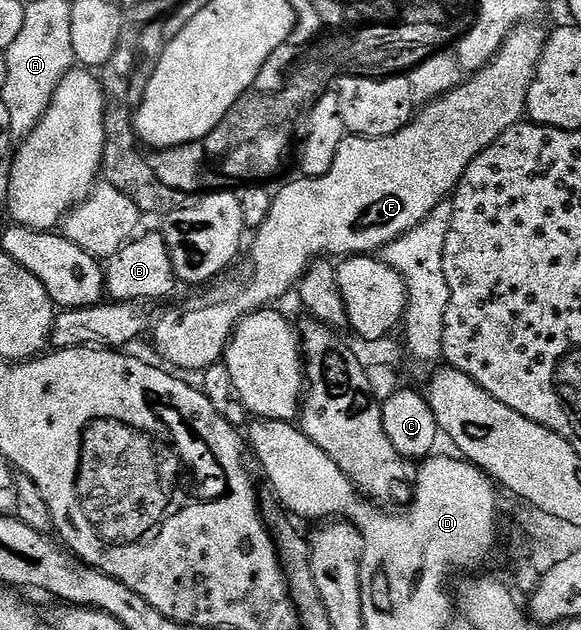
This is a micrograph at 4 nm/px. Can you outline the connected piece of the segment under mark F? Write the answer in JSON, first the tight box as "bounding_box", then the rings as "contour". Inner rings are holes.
{"bounding_box":[154,23,549,369],"contour":[[[521,23],[505,37],[504,42],[500,44],[500,49],[492,57],[491,61],[482,69],[477,69],[467,79],[461,81],[457,89],[451,89],[444,97],[439,97],[436,101],[427,102],[423,106],[424,109],[413,116],[412,121],[405,129],[398,131],[389,137],[353,137],[345,136],[344,141],[338,147],[338,155],[334,155],[334,163],[330,167],[330,171],[326,171],[326,175],[321,177],[304,177],[300,181],[292,181],[289,185],[284,185],[280,190],[275,190],[272,198],[272,206],[266,215],[266,219],[260,224],[259,229],[255,230],[252,241],[252,278],[244,285],[244,290],[237,297],[232,297],[229,301],[216,301],[213,305],[200,305],[197,309],[188,309],[185,313],[168,313],[159,318],[154,325],[154,334],[156,333],[156,345],[160,348],[160,353],[169,361],[169,366],[180,369],[208,369],[211,365],[219,366],[224,356],[224,350],[228,347],[228,340],[231,339],[236,325],[240,318],[246,313],[255,313],[257,309],[262,309],[276,303],[279,297],[284,297],[288,293],[288,288],[295,286],[303,277],[304,272],[308,270],[308,264],[315,261],[317,257],[325,255],[336,255],[332,253],[340,253],[339,255],[372,255],[377,251],[383,250],[394,239],[401,237],[406,231],[410,231],[414,227],[418,227],[418,223],[422,223],[434,211],[434,207],[438,207],[442,202],[449,200],[456,192],[456,184],[462,179],[462,175],[466,171],[466,167],[470,167],[470,163],[482,151],[486,151],[486,147],[490,147],[490,143],[494,143],[494,139],[498,139],[498,135],[505,133],[510,127],[521,124],[522,118],[525,116],[528,108],[528,89],[532,85],[532,80],[536,74],[538,63],[542,59],[542,51],[544,44],[548,41],[549,30],[543,29],[537,23]]]}

